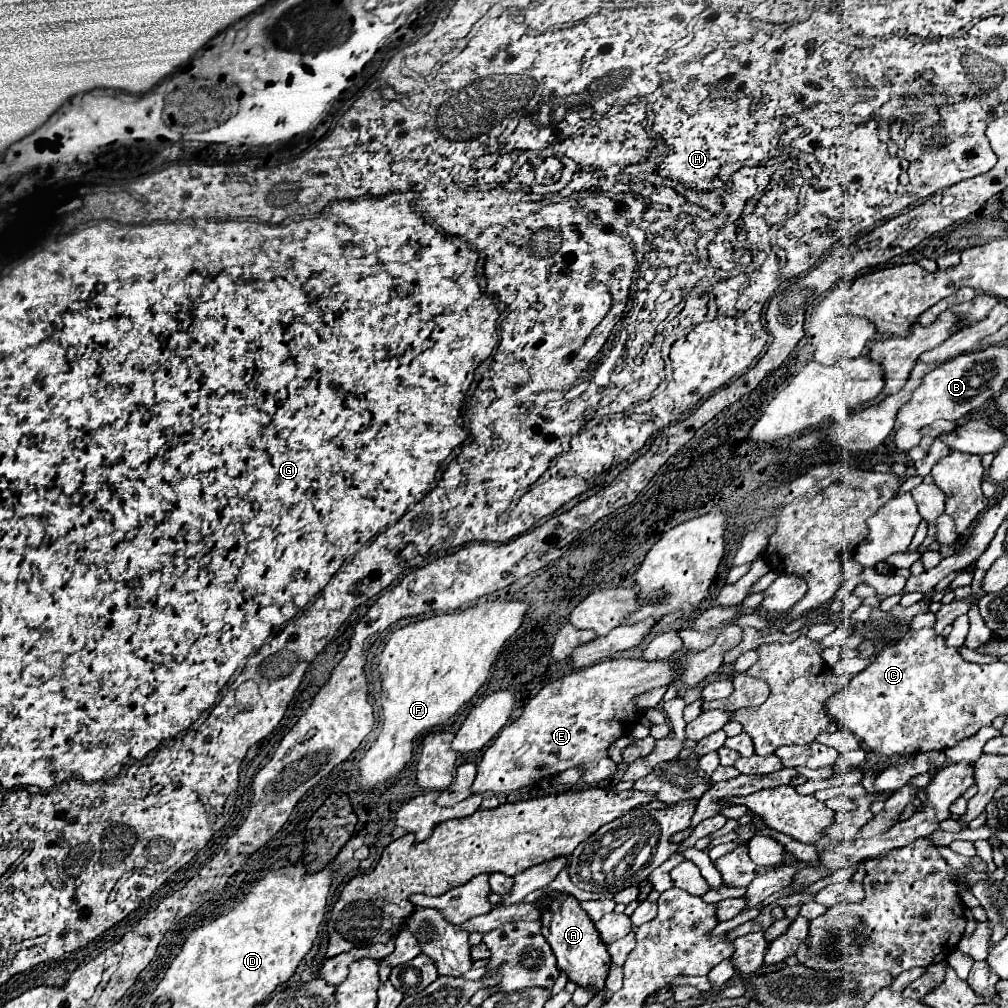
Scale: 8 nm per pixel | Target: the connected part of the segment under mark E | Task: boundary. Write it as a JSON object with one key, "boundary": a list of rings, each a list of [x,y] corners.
{"boundary":[[[606,659],[602,663],[584,667],[576,673],[564,675],[546,687],[540,689],[540,693],[530,699],[530,703],[524,707],[524,713],[510,725],[506,725],[494,743],[484,751],[482,761],[478,765],[478,775],[472,785],[472,793],[482,795],[508,795],[512,791],[518,791],[522,787],[528,787],[532,783],[538,783],[542,779],[554,777],[566,769],[580,767],[584,771],[582,781],[586,785],[596,785],[604,779],[610,779],[618,765],[608,757],[610,745],[630,735],[638,719],[642,717],[642,709],[636,707],[634,699],[650,689],[670,685],[676,677],[676,669],[668,661],[644,661],[644,659]]]}

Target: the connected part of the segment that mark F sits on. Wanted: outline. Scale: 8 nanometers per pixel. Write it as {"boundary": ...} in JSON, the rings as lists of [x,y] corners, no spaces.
{"boundary":[[[506,599],[506,601],[486,601],[476,603],[468,609],[454,611],[454,613],[442,613],[434,615],[430,619],[420,619],[416,623],[410,623],[390,635],[390,641],[380,655],[378,671],[382,675],[382,731],[376,739],[376,743],[368,749],[364,759],[360,761],[360,779],[366,789],[386,781],[388,777],[394,777],[402,771],[402,767],[412,759],[414,739],[430,731],[436,725],[442,725],[448,721],[466,701],[470,701],[476,691],[484,685],[488,679],[490,667],[496,661],[502,645],[522,627],[528,603],[518,599]]]}

